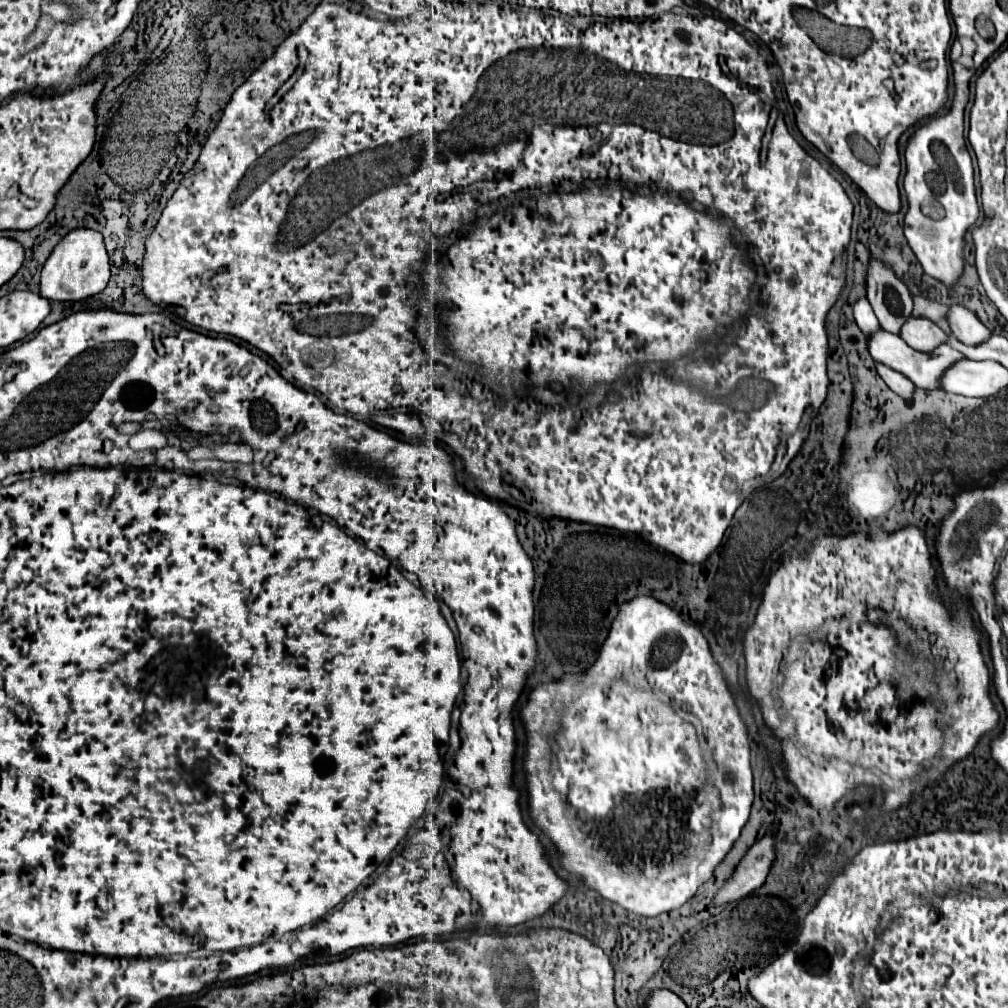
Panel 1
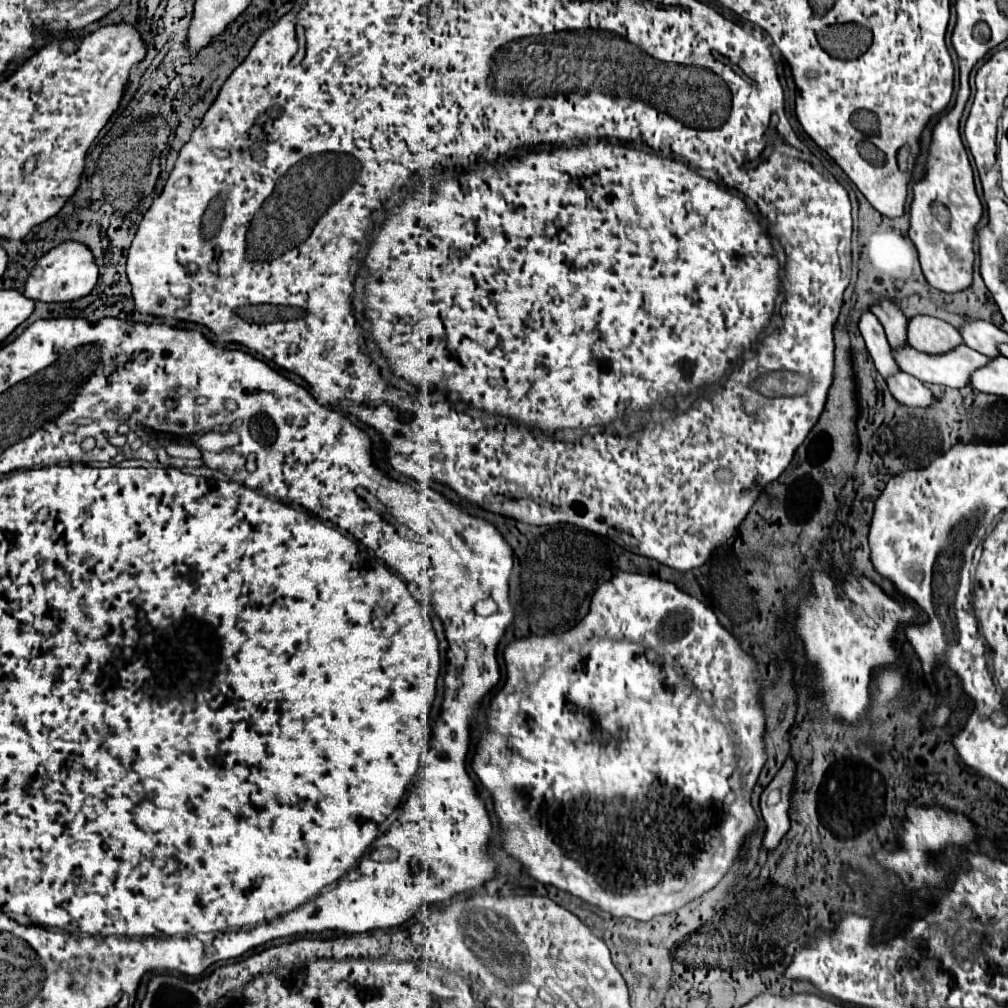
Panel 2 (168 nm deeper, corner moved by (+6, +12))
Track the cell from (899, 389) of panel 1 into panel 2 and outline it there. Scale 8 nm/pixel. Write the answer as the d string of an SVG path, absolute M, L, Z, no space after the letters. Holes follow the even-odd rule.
M898 372L892 378L886 380L890 394L904 406L914 406L914 408L926 408L934 404L934 398L930 390L914 376L906 372Z

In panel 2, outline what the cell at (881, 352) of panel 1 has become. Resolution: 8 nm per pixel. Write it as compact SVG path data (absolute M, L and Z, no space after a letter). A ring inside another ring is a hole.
M966 344L954 348L948 354L928 356L910 346L902 350L892 350L900 368L922 382L950 386L950 388L964 388L970 384L970 374L990 362L988 356L974 352Z

